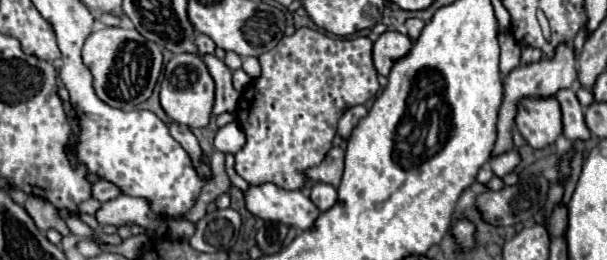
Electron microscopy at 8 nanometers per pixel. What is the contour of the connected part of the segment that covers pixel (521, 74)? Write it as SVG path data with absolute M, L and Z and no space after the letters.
M562 44L562 46L556 48L554 60L540 60L540 62L534 62L534 64L528 64L528 66L518 66L504 78L504 100L502 100L500 116L498 116L498 140L494 144L492 156L504 154L504 152L514 148L512 128L514 128L514 118L516 118L516 112L518 112L518 102L522 98L550 98L550 96L556 96L558 90L570 88L572 82L576 80L574 64L576 64L574 50L566 44Z

